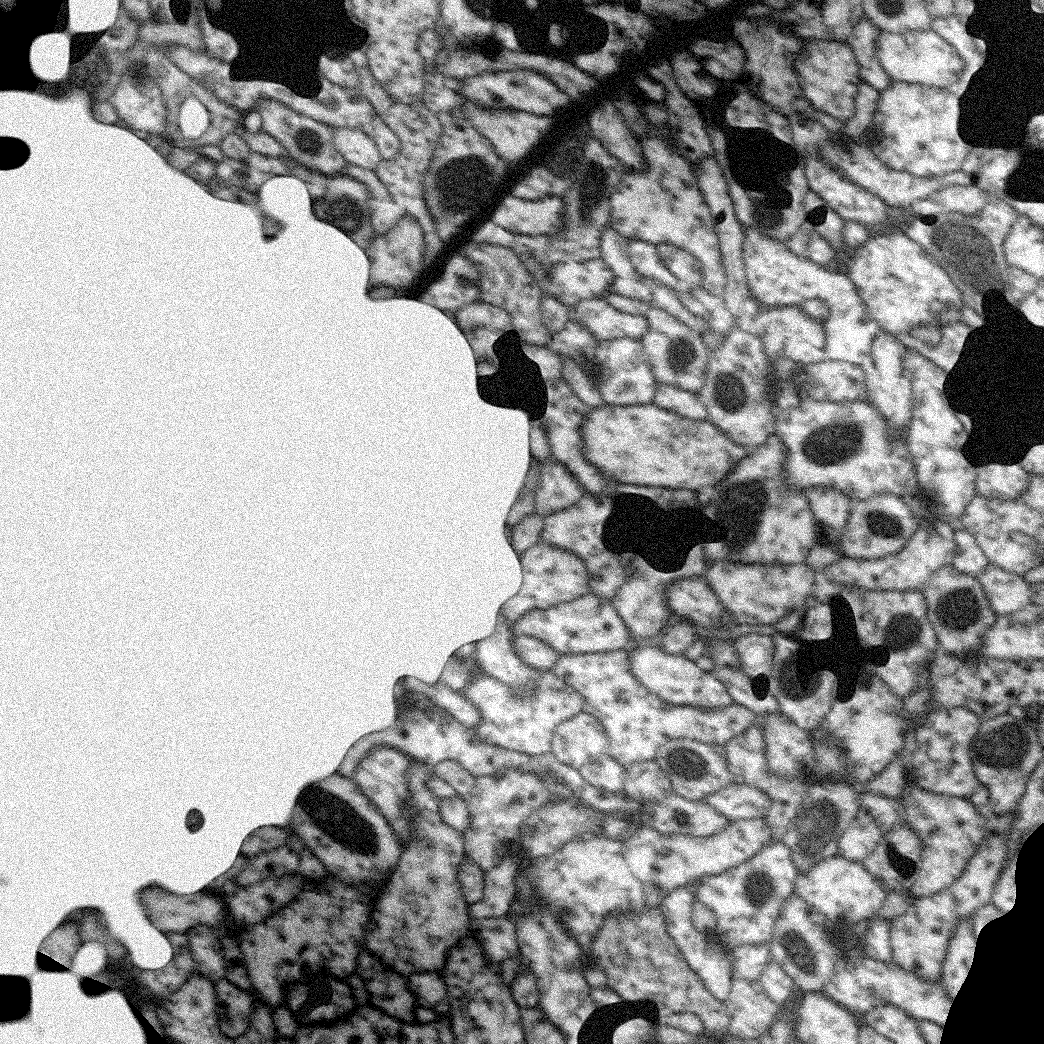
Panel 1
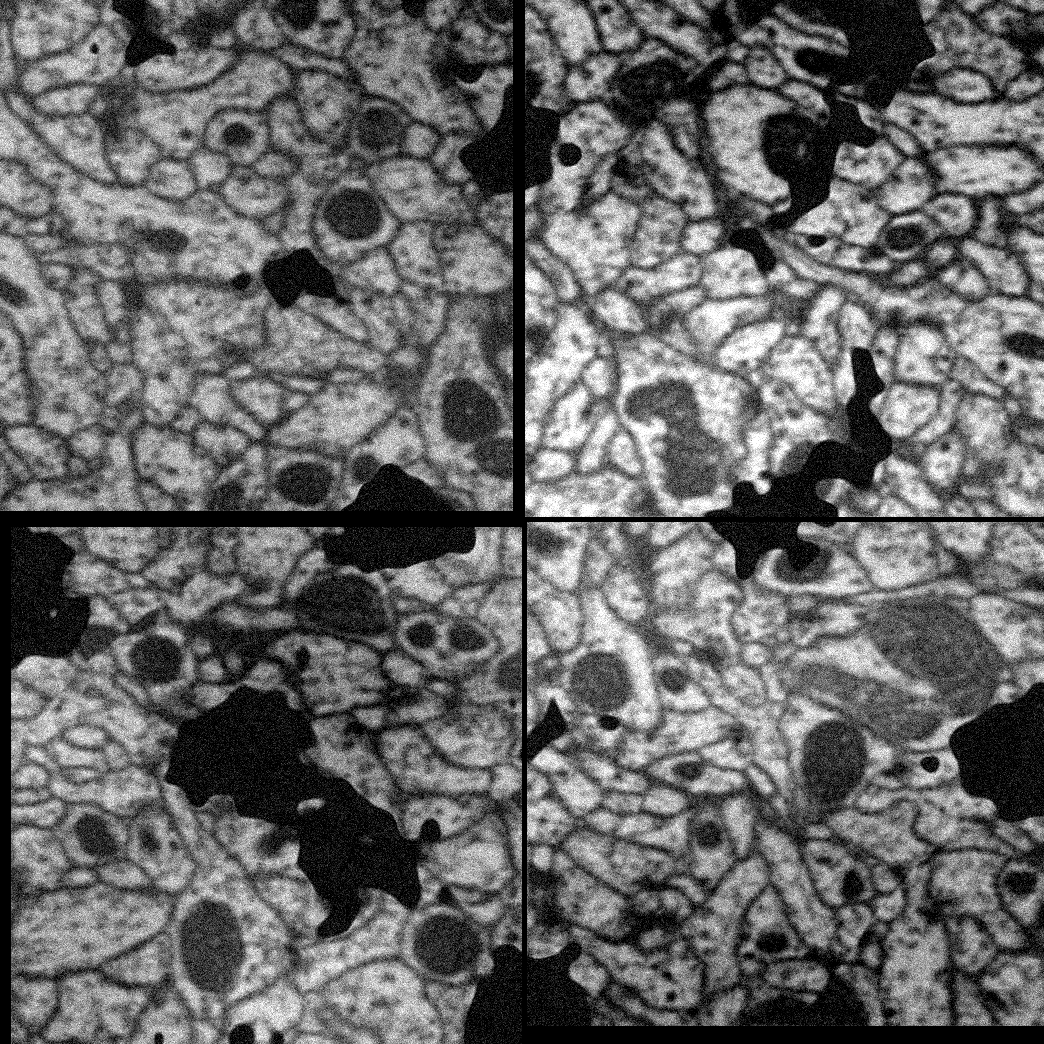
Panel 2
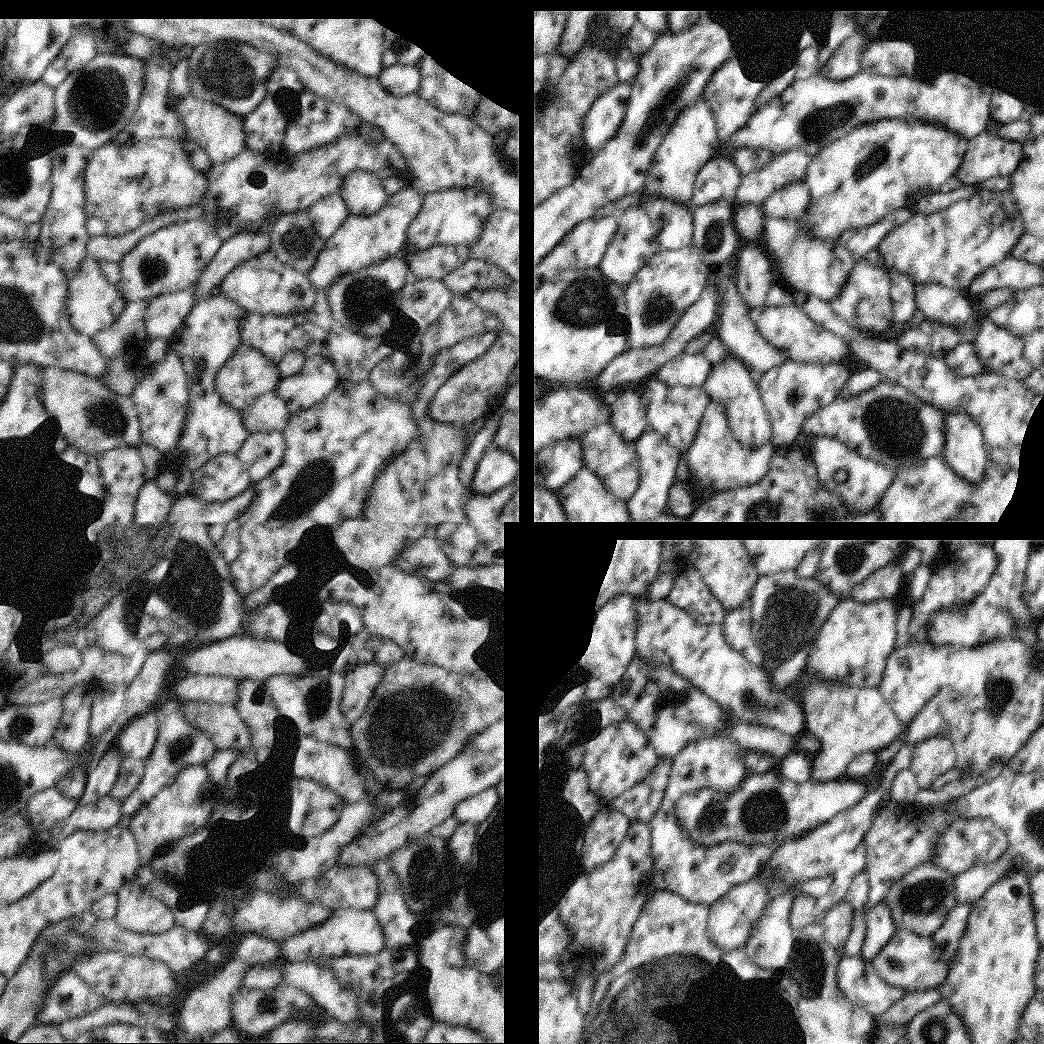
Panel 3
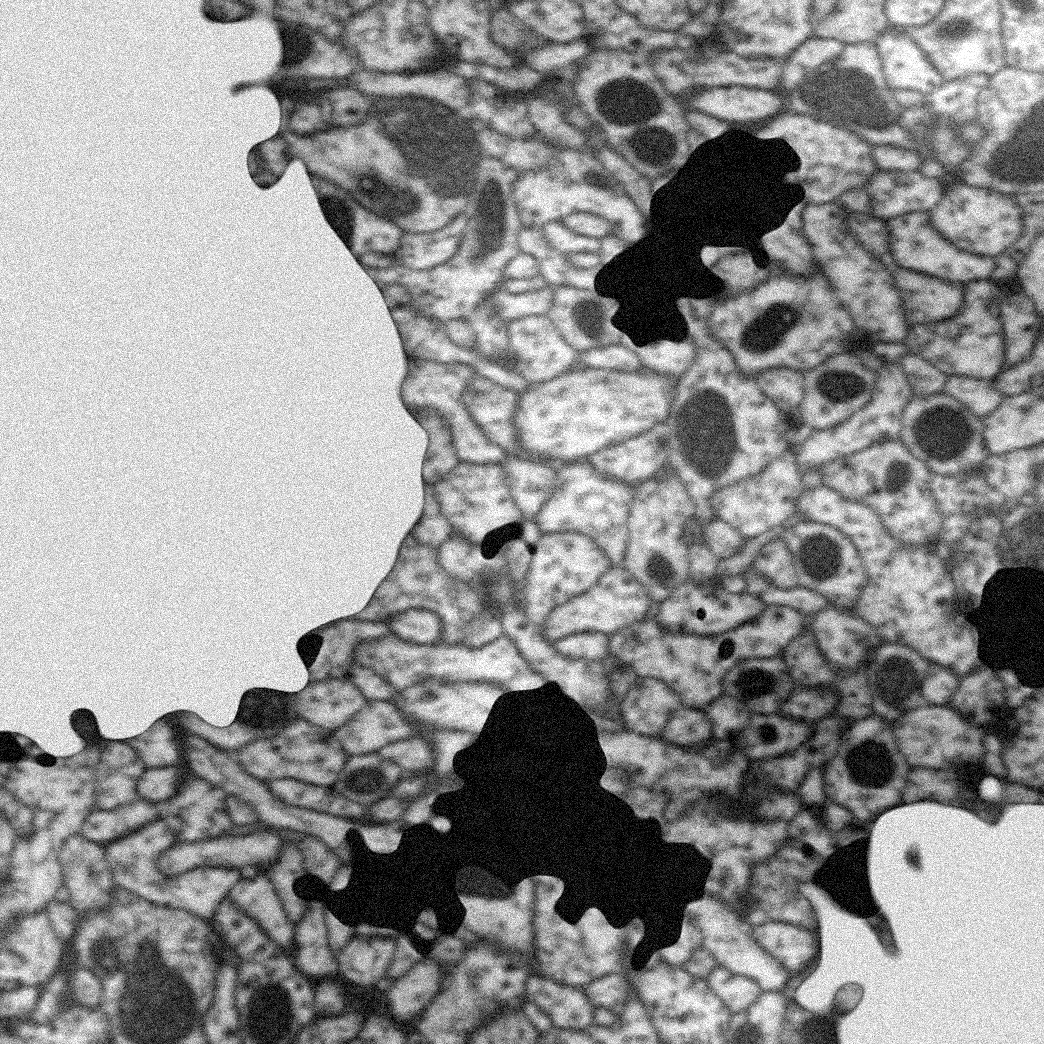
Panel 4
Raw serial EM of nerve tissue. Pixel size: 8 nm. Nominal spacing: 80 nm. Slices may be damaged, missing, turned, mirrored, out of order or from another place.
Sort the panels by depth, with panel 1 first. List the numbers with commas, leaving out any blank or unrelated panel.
1, 4, 2, 3

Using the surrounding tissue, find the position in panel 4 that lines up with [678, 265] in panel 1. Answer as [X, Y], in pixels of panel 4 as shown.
[591, 226]

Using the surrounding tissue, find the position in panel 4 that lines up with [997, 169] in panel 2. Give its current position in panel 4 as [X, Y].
[458, 711]

